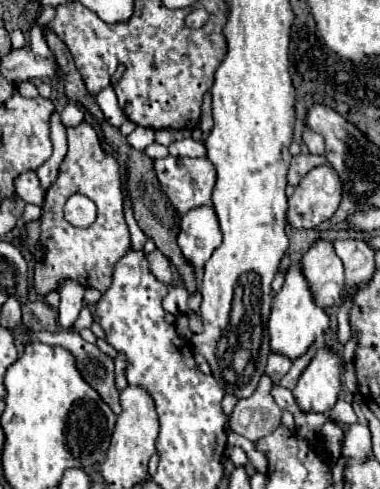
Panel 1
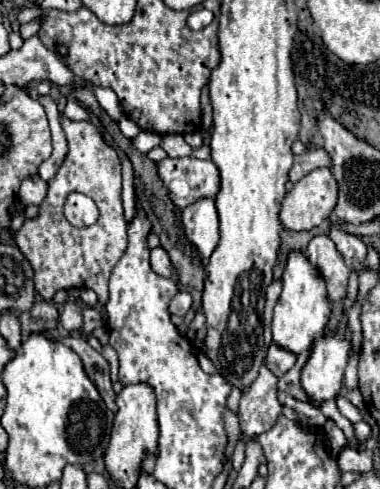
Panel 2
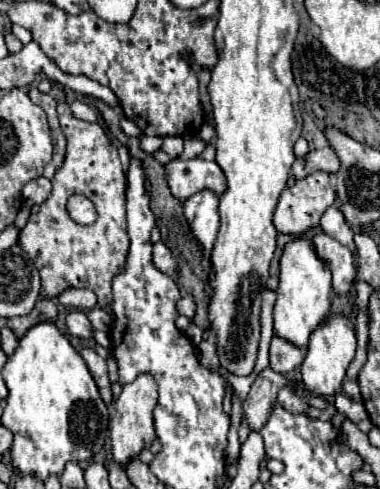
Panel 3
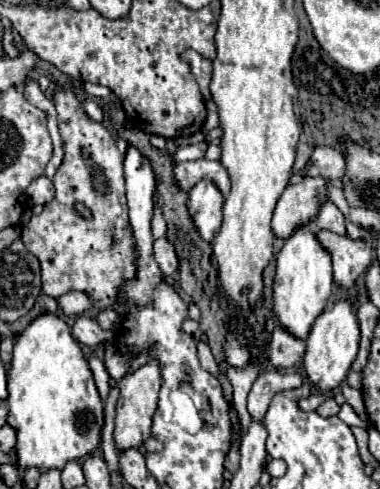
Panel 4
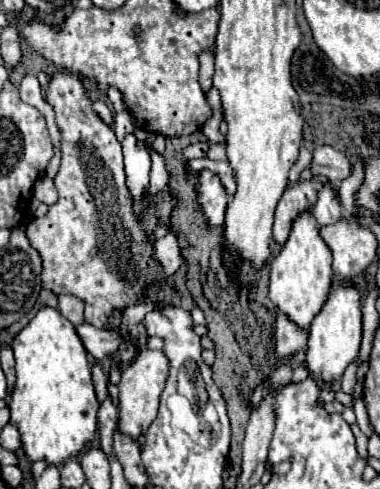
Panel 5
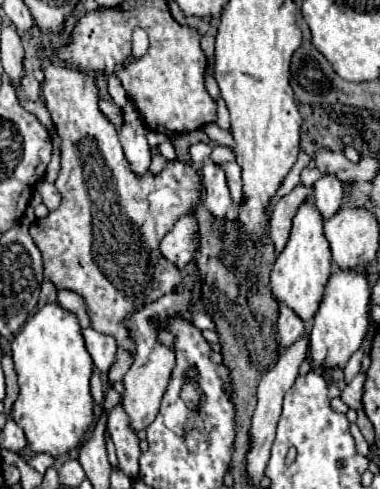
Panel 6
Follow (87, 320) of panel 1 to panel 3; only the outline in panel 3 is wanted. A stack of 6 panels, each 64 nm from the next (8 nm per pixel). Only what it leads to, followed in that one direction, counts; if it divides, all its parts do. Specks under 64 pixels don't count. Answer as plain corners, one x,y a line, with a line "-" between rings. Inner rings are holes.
96,307
90,310
87,316
94,330
110,331
110,325
113,319
109,309

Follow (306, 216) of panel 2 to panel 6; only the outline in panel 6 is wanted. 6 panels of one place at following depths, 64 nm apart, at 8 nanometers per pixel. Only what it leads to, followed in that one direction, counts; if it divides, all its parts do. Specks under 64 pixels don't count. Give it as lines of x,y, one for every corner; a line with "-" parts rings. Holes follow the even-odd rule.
296,186
288,196
276,202
270,218
268,218
268,238
274,242
276,254
280,254
288,242
290,228
292,228
292,218
298,210
298,206
312,194
312,188
306,186

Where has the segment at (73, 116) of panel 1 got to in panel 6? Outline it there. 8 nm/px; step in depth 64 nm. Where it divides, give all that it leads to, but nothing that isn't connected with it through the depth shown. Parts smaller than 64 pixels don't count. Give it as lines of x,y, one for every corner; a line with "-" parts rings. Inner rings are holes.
102,100
100,102
100,110
108,116
108,120
116,126
116,128
120,128
122,126
122,110
112,102
112,100

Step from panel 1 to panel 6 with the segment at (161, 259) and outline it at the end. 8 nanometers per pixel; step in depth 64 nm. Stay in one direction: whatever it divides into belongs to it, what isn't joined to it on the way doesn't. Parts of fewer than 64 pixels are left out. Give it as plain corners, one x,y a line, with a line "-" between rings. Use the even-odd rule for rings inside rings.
188,214
176,222
176,226
160,242
162,254
172,260
178,268
184,268
196,254
200,246
196,216

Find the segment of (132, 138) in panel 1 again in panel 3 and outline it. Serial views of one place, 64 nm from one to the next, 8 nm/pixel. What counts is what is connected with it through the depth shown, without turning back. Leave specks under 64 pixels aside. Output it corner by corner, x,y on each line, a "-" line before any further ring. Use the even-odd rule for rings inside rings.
144,136
140,140
140,146
144,148
144,152
156,152
162,148
162,138
160,136

